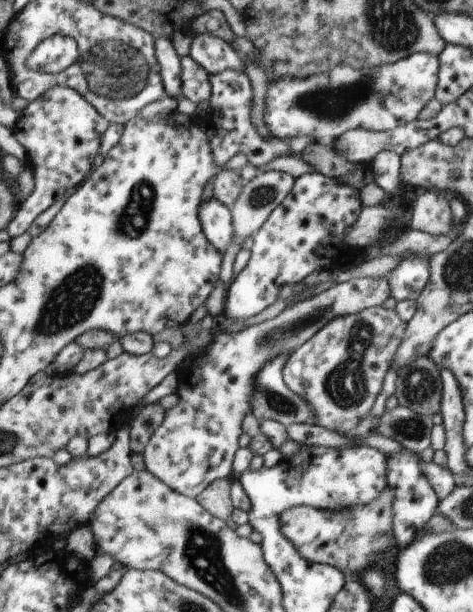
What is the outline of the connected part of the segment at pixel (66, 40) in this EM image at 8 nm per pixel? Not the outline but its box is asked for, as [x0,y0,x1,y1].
[27,34,80,73]

